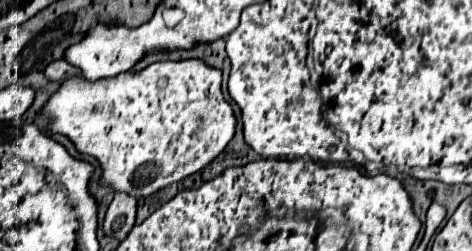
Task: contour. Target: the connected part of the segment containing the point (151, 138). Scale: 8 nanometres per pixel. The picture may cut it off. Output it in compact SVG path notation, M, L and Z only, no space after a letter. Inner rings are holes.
M201 60L157 62L137 74L123 72L115 78L103 78L97 82L69 78L49 98L41 114L49 118L51 132L67 136L79 154L97 158L103 168L103 182L111 184L115 192L125 192L135 198L151 196L153 192L205 168L223 152L235 134L233 110L221 94L221 70L209 68Z

